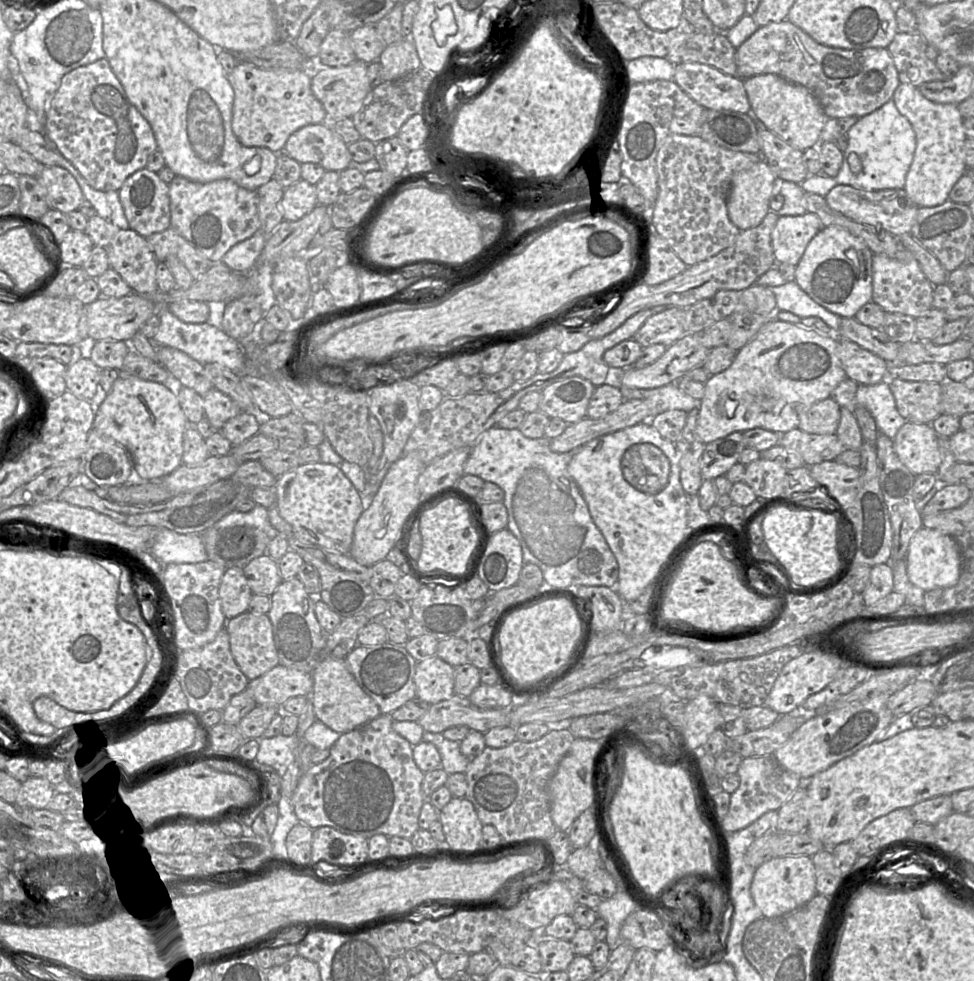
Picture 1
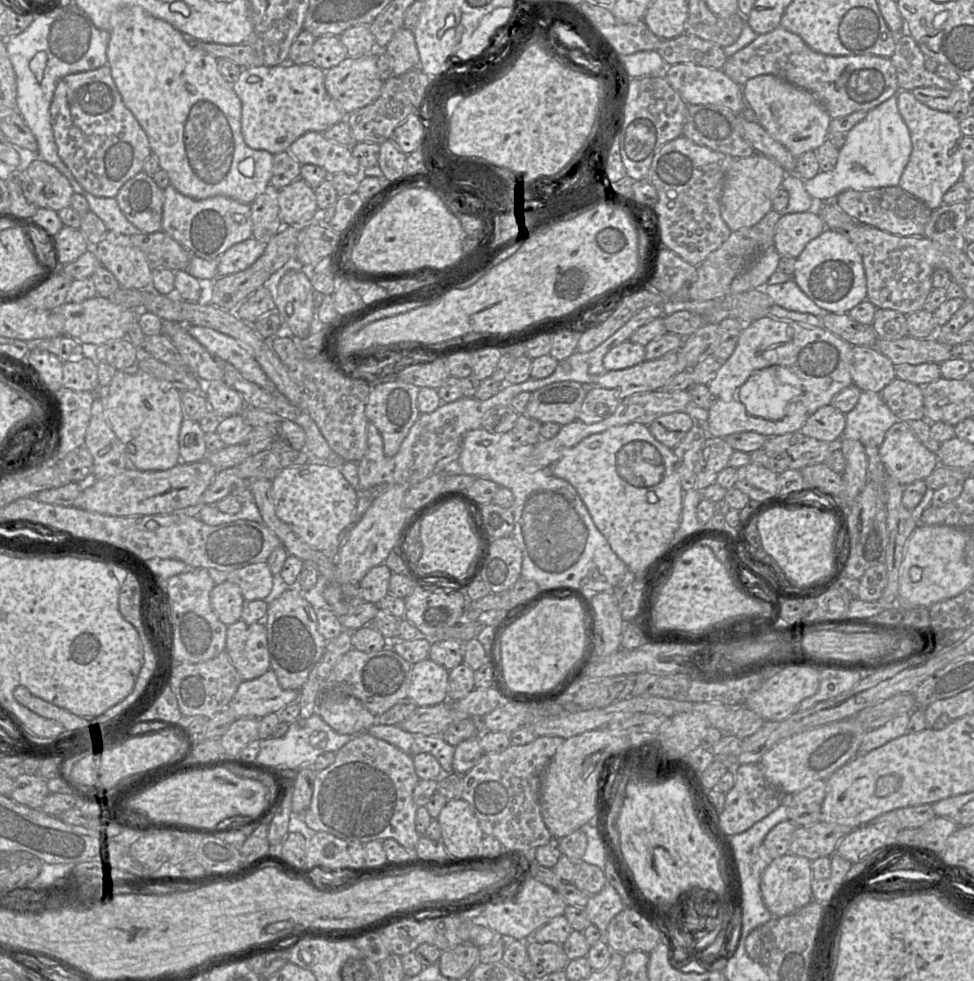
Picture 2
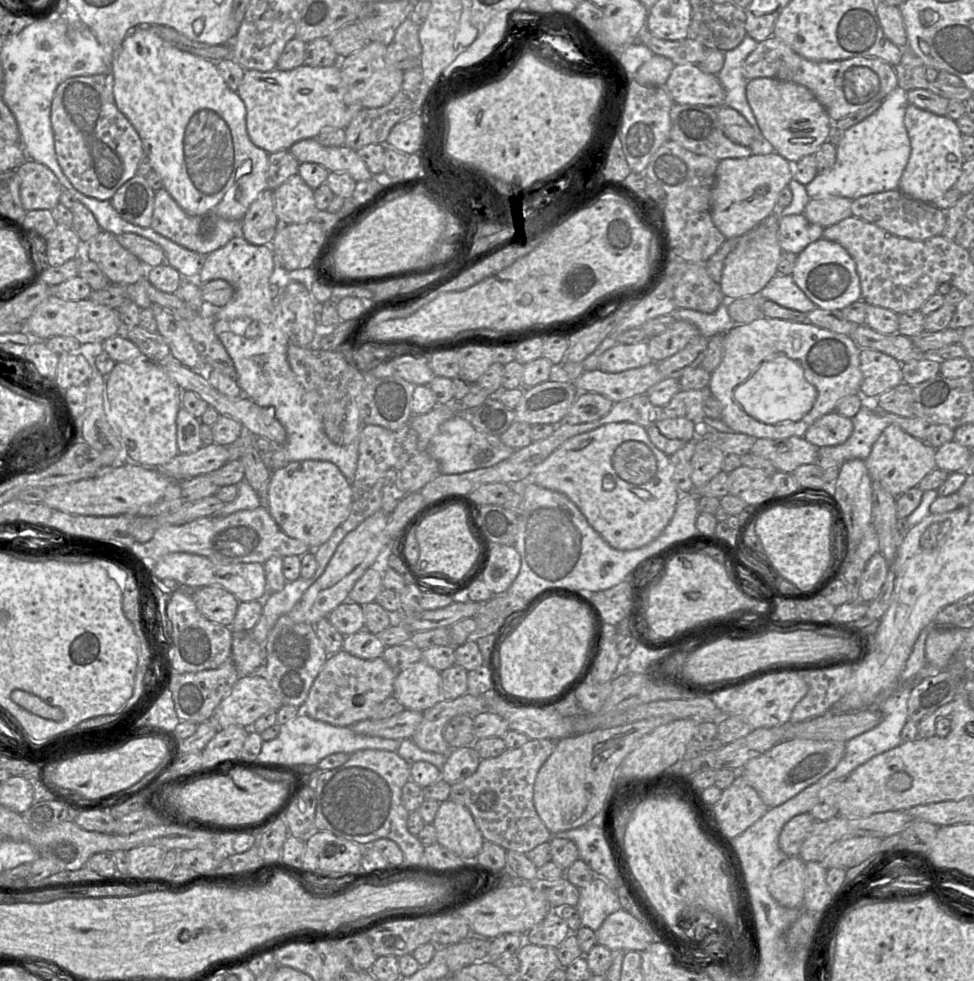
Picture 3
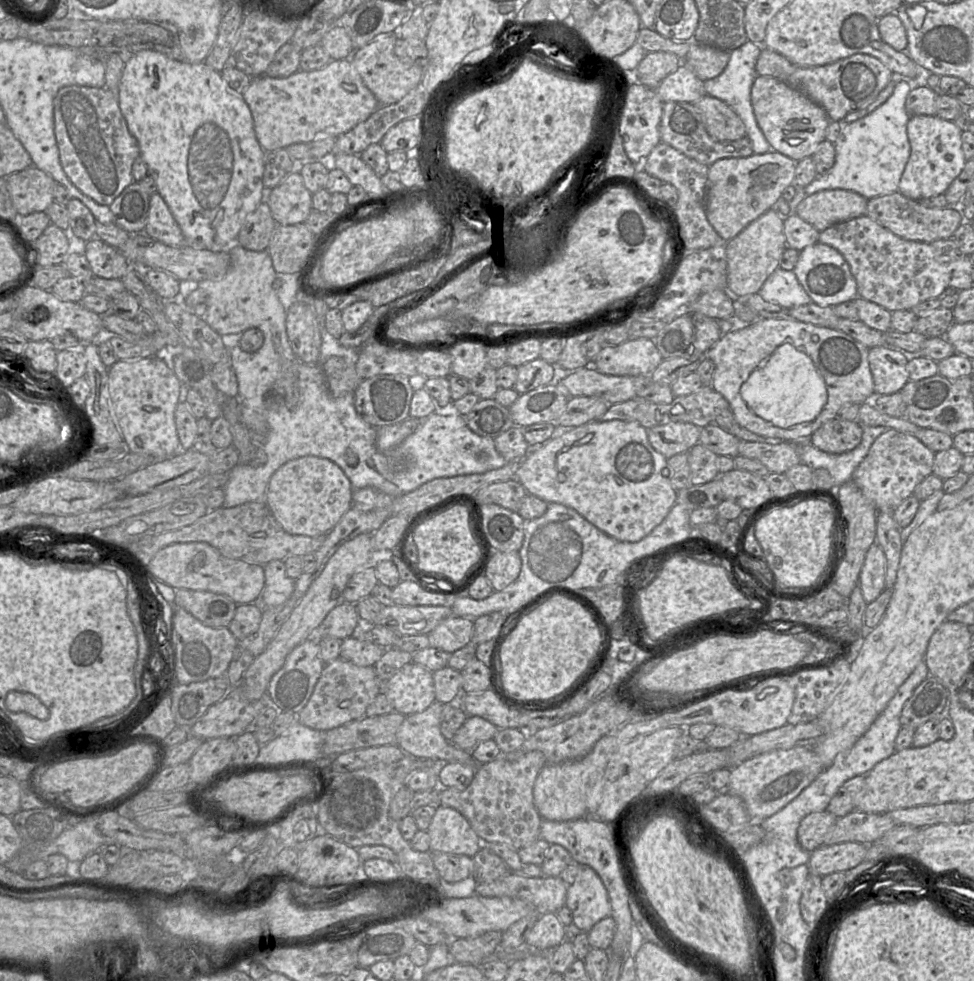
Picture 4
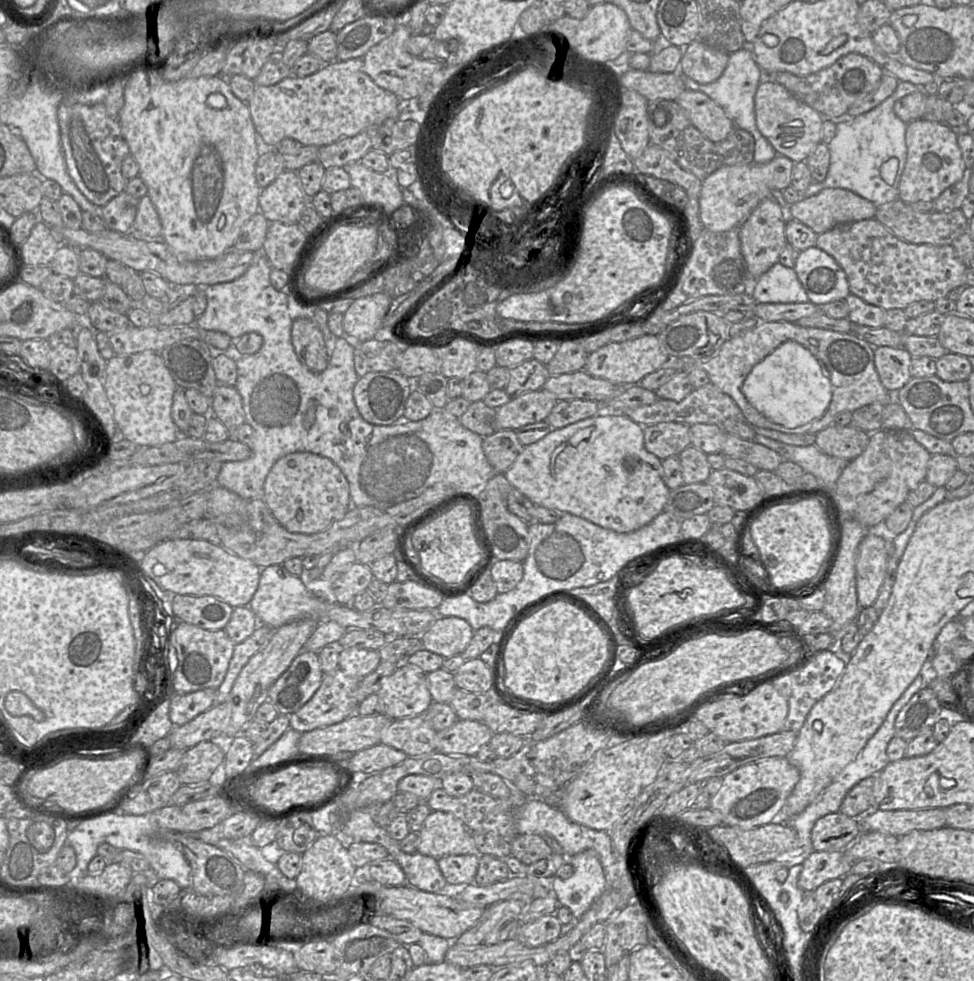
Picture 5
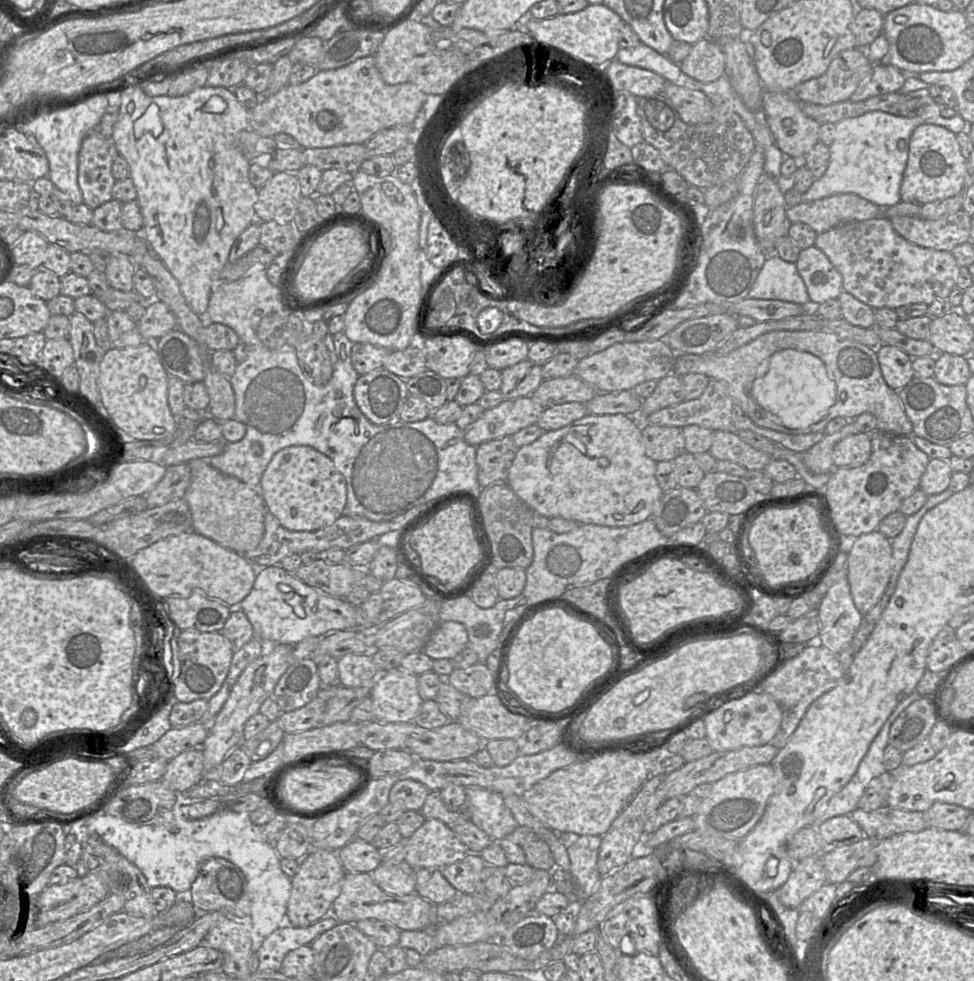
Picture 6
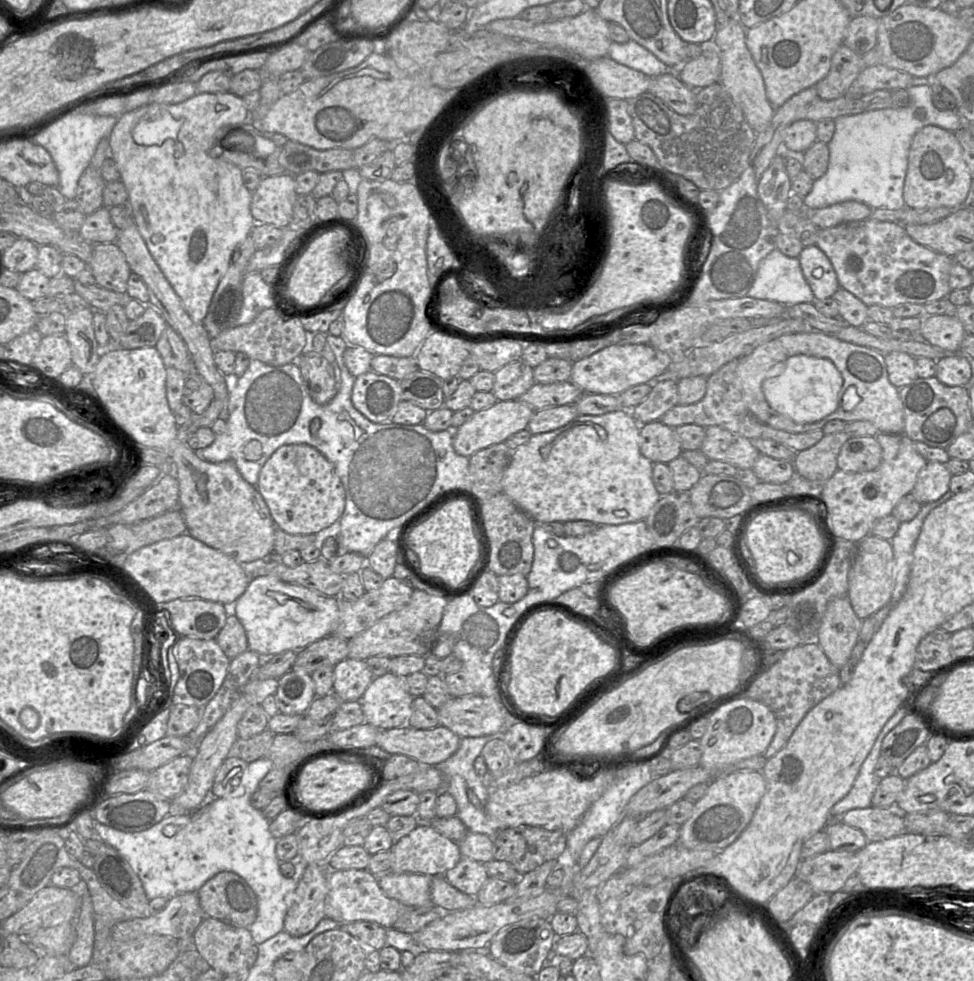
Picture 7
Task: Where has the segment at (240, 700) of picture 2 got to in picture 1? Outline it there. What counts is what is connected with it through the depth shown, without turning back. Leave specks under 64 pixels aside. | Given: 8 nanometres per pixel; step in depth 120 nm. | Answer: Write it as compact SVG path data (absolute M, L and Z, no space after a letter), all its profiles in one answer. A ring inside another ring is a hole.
M279 664L249 681L246 691L249 691L259 706L281 707L291 697L310 697L312 688L311 671L287 668Z

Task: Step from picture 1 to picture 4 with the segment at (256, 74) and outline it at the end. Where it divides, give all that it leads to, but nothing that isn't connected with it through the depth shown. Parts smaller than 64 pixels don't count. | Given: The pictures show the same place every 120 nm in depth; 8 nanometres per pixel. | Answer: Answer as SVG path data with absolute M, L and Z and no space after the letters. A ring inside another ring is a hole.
M350 58L331 60L319 70L298 70L285 78L273 78L265 74L251 77L241 97L252 113L255 135L265 152L285 149L295 143L310 143L318 137L338 137L367 120L380 106L352 66Z

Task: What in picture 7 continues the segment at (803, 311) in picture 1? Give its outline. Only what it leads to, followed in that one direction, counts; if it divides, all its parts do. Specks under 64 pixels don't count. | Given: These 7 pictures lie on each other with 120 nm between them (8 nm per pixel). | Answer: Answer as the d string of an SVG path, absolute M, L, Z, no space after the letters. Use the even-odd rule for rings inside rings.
M776 248L760 261L747 296L776 301L785 306L799 303L814 303L816 300L811 287L802 273L799 259L797 257L788 257Z

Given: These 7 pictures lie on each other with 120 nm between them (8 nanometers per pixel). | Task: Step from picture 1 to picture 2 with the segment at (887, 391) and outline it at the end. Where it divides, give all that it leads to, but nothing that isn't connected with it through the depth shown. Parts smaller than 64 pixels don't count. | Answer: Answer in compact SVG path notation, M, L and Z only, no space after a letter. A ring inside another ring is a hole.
M862 391L857 405L845 416L842 438L857 440L865 447L880 447L886 432L899 421L883 401L881 393L871 391Z

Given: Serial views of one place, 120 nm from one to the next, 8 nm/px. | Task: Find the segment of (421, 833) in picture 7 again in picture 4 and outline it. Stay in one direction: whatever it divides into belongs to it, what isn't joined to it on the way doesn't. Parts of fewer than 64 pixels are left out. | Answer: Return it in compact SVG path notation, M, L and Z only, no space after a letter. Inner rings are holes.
M439 805L430 826L430 852L466 855L473 858L482 847L482 841L469 821L456 809Z

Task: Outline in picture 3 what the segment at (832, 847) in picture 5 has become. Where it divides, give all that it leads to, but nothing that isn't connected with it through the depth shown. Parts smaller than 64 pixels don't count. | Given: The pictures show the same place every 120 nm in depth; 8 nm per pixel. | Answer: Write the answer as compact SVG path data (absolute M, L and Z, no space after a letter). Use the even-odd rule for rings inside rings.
M802 813L791 818L782 828L778 838L780 849L788 857L798 857L800 847L811 832L815 819L810 813Z

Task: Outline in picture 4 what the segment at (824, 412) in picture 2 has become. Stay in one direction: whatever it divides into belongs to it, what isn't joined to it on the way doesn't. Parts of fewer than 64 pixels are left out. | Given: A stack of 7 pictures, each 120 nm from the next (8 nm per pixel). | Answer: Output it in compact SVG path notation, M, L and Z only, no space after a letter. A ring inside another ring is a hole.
M838 417L824 423L809 438L809 442L821 451L841 454L856 448L862 440L862 428L858 421Z

